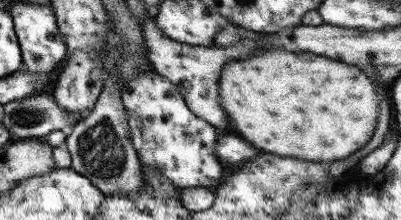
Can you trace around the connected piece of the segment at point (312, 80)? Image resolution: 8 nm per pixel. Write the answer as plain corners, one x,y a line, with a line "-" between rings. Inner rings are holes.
258,50
258,54
248,60
230,62
220,76
219,96
230,116
232,128
264,152
308,162
332,162
350,156
352,150
360,150
376,130
380,94
370,78
356,66
310,52
298,52
296,56
286,50

